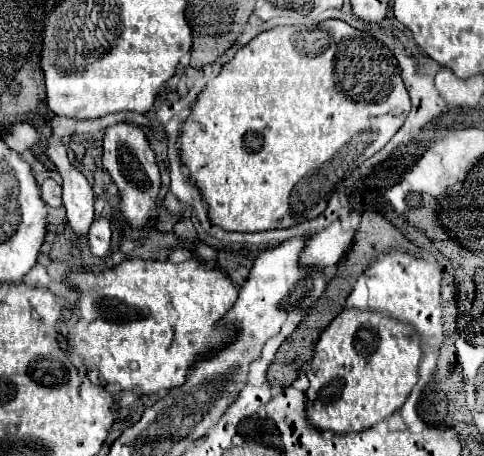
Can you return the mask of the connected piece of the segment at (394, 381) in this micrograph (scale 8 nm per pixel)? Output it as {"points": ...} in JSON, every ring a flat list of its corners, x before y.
{"points":[[350,308,340,312,330,326,320,334,320,340,316,344,316,352,312,358,312,370,308,374,310,388,306,392,306,414,310,422,322,430,322,432,334,432,334,434,348,434,348,432,360,432,370,426,374,426,380,420,386,420,396,410,402,408,406,398,410,396,412,388,418,382,418,362,420,362,422,350,420,340,412,326,406,326,406,322,398,322,386,314,378,312,366,312,358,308]]}

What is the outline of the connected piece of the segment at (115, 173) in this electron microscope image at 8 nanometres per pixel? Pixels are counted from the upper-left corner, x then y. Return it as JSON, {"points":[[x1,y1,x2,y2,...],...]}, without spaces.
{"points":[[128,122,108,126,104,130,104,166,120,190,120,198,122,198,120,208,124,218,132,226,146,224,148,216,156,206,154,200,160,190,160,174,156,166,156,156,150,150,144,132,138,126,132,126]]}

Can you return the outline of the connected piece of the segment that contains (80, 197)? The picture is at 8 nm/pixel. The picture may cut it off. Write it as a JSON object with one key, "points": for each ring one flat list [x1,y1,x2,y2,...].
{"points":[[52,134,46,148,48,158,56,164,62,176,62,200,66,206,66,217,70,226,78,236,84,236,94,220,94,192,82,172,78,172,70,160,66,146,62,144,60,136]]}

